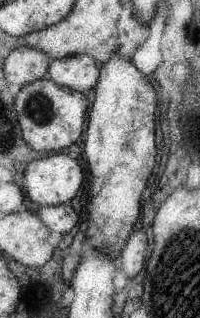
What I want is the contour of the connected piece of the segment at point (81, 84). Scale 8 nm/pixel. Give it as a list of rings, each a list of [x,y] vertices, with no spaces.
[[[76,55],[63,59],[55,59],[49,65],[49,79],[78,92],[95,88],[100,78],[100,70],[93,57]]]

